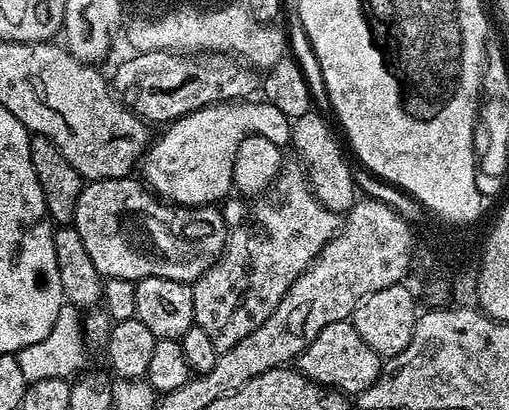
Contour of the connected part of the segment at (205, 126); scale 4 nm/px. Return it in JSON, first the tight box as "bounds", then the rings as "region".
{"bounds":[141,100,292,206],"region":[[[236,100],[233,102],[218,102],[216,106],[206,106],[200,110],[194,110],[185,116],[181,116],[180,118],[175,119],[174,122],[164,125],[162,127],[163,135],[161,135],[160,138],[156,140],[156,142],[154,139],[154,141],[148,145],[147,153],[144,154],[141,159],[141,171],[143,170],[143,174],[141,173],[142,181],[146,183],[146,185],[150,187],[150,189],[154,191],[154,193],[158,195],[160,199],[166,200],[176,206],[209,206],[212,204],[219,204],[219,201],[221,201],[227,193],[232,193],[234,184],[233,164],[237,157],[238,145],[241,144],[241,142],[245,140],[246,137],[249,137],[250,134],[260,134],[263,137],[277,140],[277,142],[279,138],[280,144],[286,146],[286,148],[292,145],[292,119],[287,118],[285,116],[285,112],[277,112],[277,108],[273,108],[273,104],[269,104],[266,100],[258,100],[259,102],[255,101],[256,100]]]}

